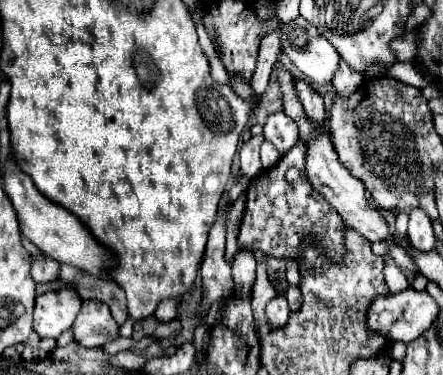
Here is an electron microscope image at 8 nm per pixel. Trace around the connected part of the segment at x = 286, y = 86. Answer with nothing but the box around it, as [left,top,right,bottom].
[279,69,317,139]

